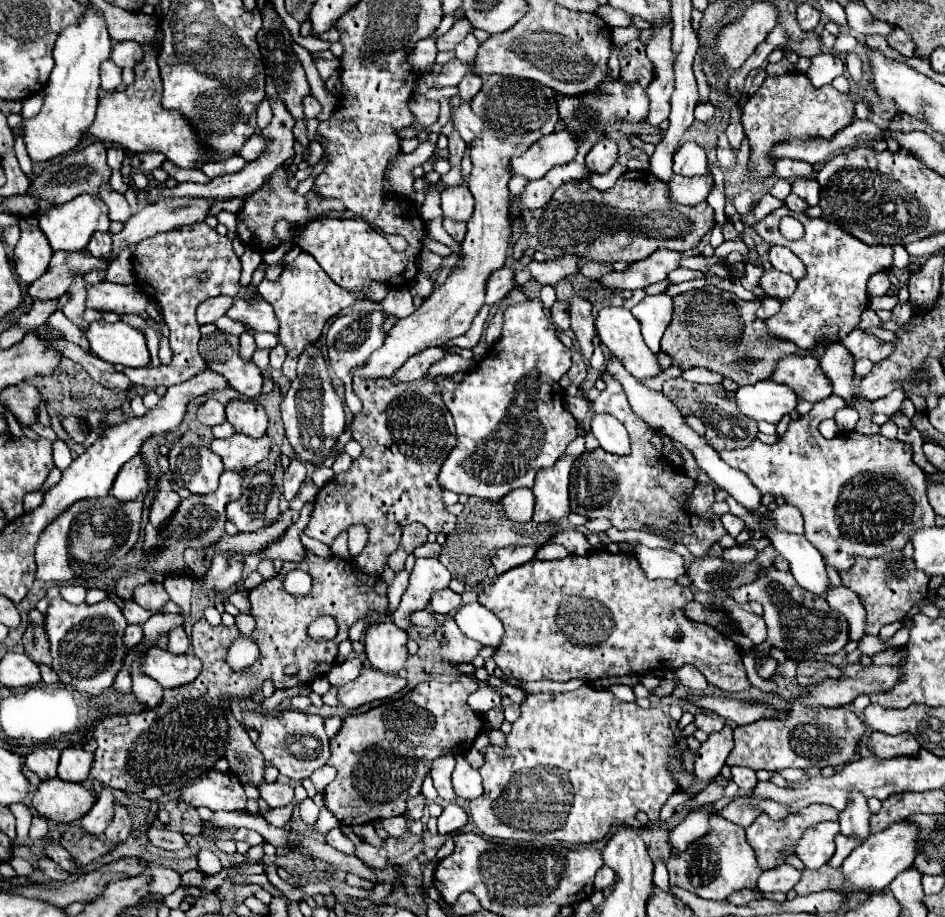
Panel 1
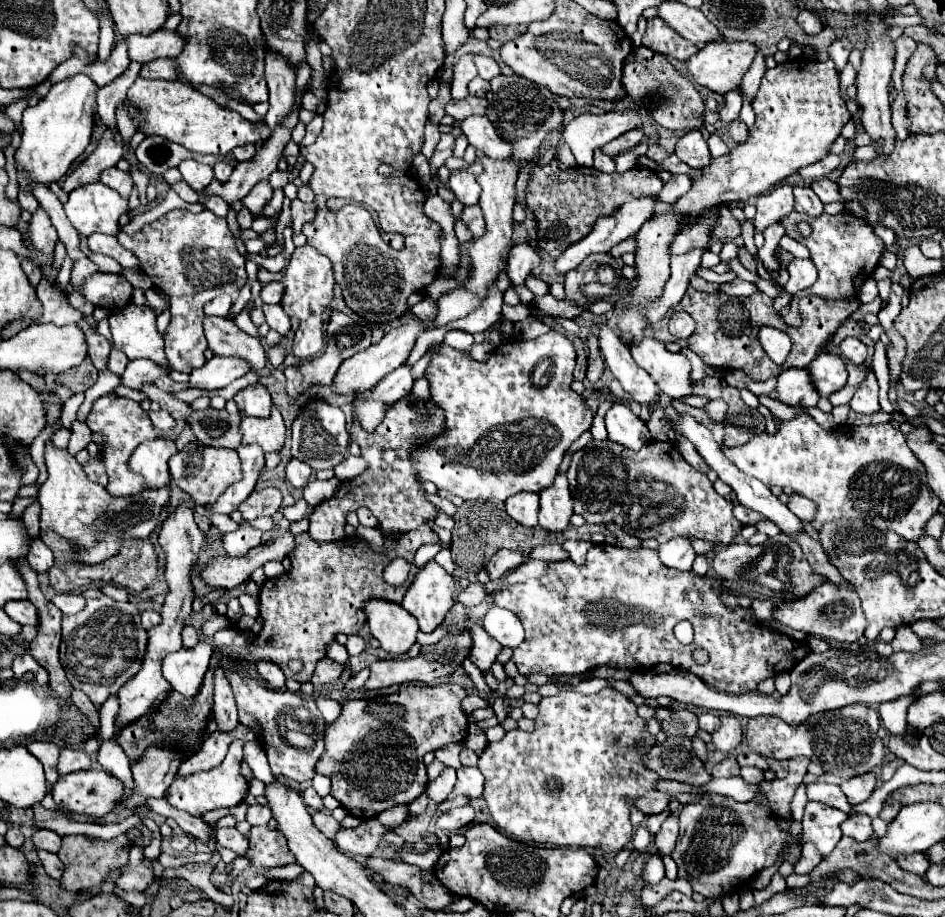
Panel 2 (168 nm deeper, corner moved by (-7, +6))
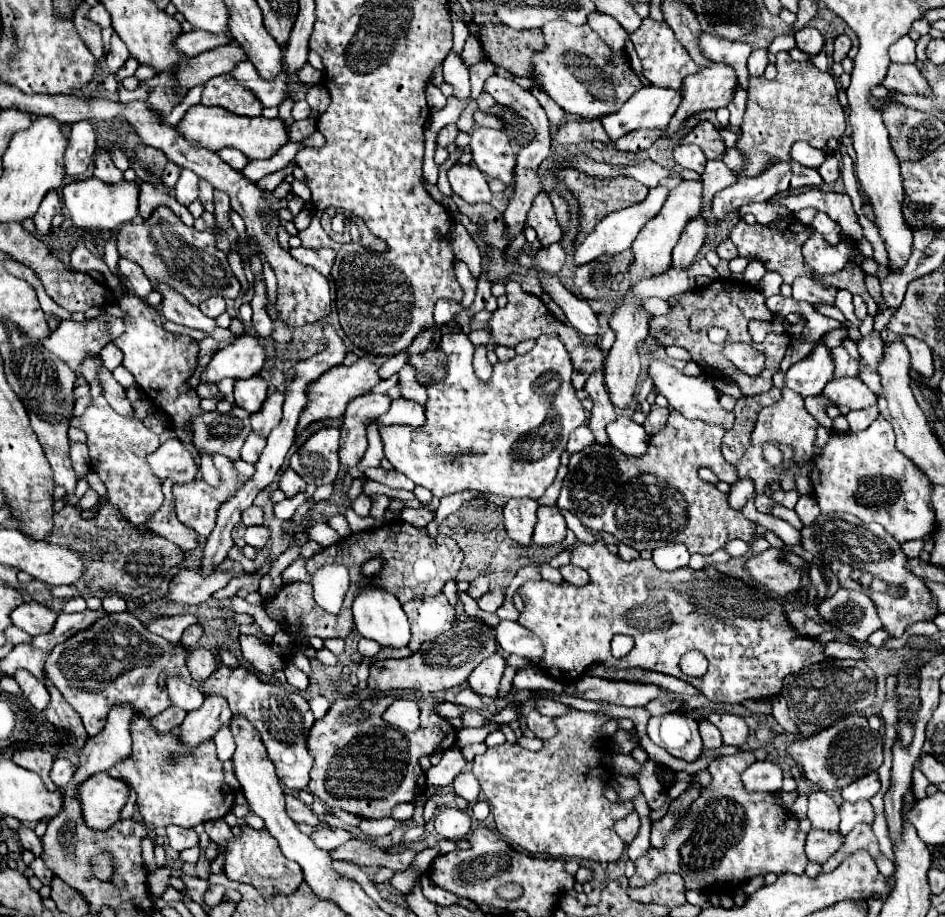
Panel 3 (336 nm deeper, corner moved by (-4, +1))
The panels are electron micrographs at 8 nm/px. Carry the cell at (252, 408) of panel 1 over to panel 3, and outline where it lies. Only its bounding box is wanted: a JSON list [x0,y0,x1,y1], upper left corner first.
[235,375,267,413]

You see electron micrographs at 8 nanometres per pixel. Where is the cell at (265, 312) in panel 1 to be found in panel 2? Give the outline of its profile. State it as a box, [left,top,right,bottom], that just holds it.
[262,304,292,336]

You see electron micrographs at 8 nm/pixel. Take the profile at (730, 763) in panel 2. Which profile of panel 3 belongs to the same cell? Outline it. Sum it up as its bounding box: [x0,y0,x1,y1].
[629,751,807,889]

